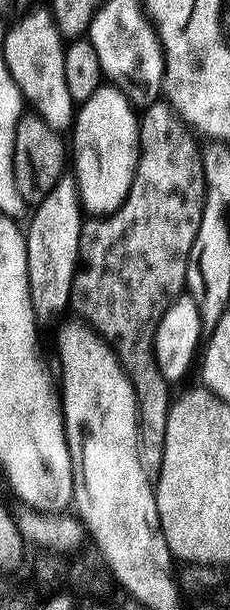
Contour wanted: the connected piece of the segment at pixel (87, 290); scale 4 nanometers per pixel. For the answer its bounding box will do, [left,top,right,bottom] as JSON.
[72,99,205,451]

